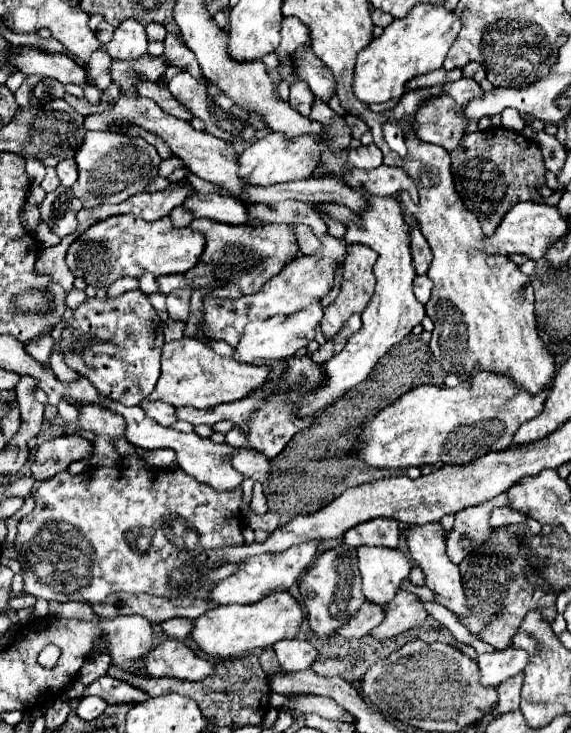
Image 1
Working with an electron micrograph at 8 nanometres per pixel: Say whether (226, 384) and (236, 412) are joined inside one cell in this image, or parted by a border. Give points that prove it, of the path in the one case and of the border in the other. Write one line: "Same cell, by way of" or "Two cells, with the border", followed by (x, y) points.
Two cells, with the border (175, 408), (192, 406), (198, 409), (209, 409), (215, 408), (216, 405), (233, 403), (234, 401), (245, 399), (248, 395), (261, 389), (269, 380)

